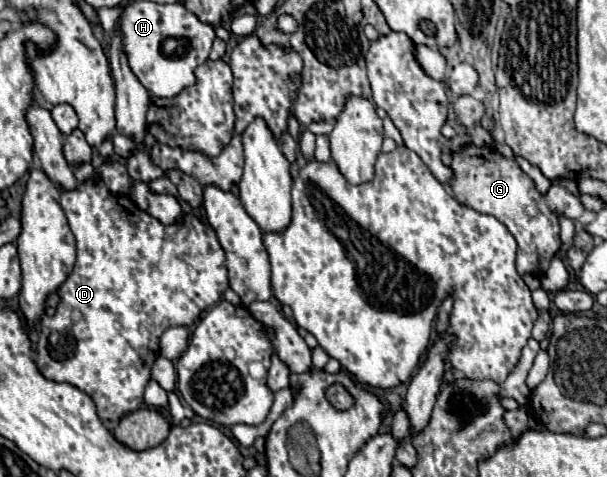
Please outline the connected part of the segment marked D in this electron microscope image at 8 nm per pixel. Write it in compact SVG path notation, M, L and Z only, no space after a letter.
M99 175L79 183L73 191L59 189L59 193L61 207L77 241L77 259L73 273L57 289L59 303L55 315L41 317L35 363L47 379L71 383L91 395L97 405L97 415L103 421L119 421L143 405L143 389L157 357L153 347L159 345L161 333L171 325L191 327L229 287L225 251L213 227L199 217L183 213L181 223L163 225L139 209L127 195L111 193Z

